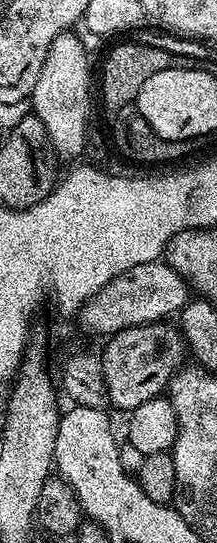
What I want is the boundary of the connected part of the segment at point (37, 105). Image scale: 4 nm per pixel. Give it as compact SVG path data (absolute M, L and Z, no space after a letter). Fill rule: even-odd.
M66 32L55 36L47 60L43 60L43 72L39 72L39 80L35 80L31 95L32 113L43 120L43 128L47 128L53 152L61 160L81 158L85 152L80 144L90 133L89 85L92 82L94 85L95 78L89 75L89 58L85 55L85 46L75 35Z

